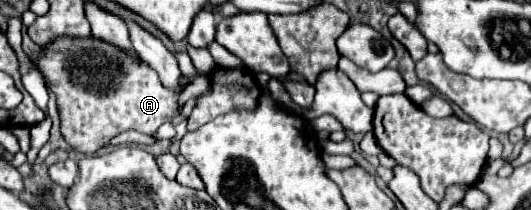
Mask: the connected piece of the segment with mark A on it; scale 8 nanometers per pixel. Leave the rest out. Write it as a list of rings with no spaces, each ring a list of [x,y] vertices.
[[[92,35],[90,39],[54,39],[54,43],[42,47],[38,65],[46,83],[54,85],[64,141],[84,155],[94,155],[102,147],[108,147],[112,137],[128,129],[156,133],[178,111],[180,85],[188,85],[188,81],[202,75],[200,71],[192,77],[182,75],[176,89],[162,87],[158,73],[146,61],[128,51],[118,51],[112,43],[102,43],[102,39],[94,39]]]

